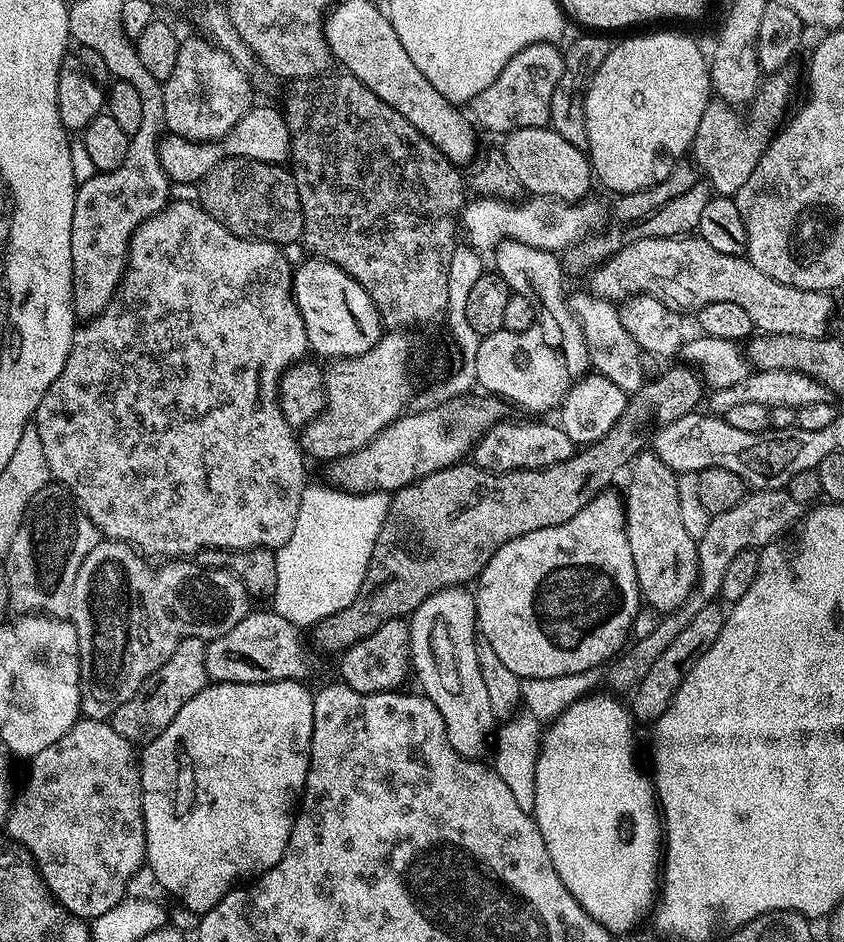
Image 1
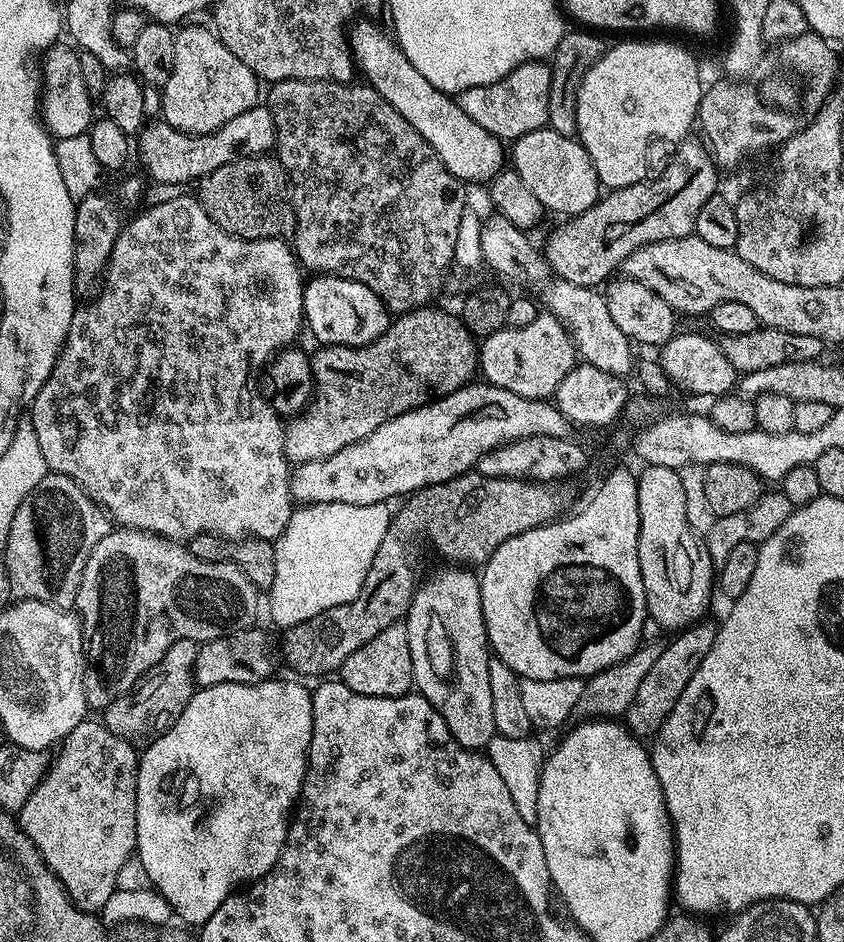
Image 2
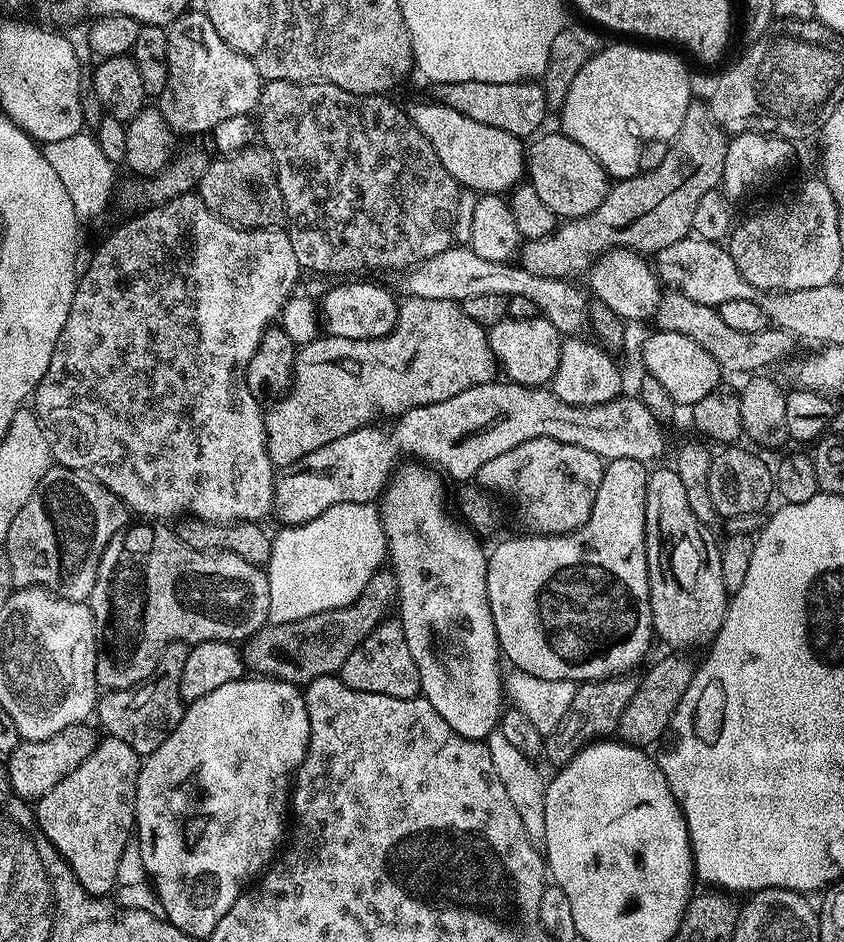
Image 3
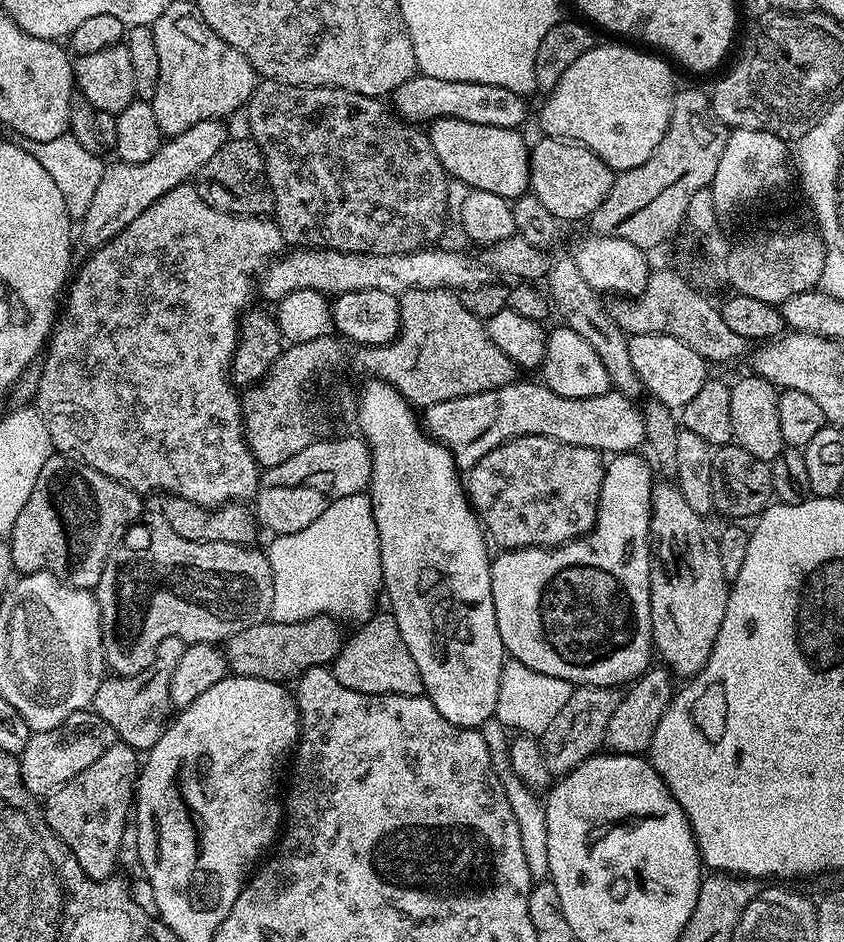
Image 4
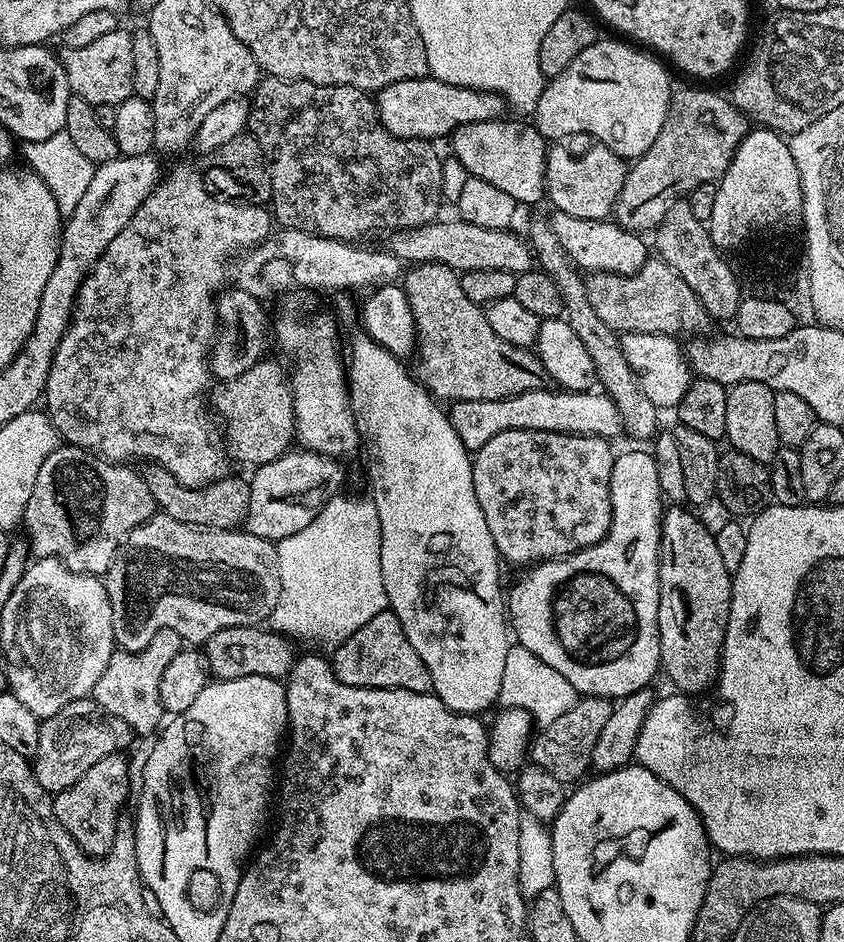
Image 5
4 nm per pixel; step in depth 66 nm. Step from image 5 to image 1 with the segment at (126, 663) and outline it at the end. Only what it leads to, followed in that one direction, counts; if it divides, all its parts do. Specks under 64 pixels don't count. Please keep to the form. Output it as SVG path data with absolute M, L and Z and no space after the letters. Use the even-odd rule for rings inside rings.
M187 636L184 640L179 640L176 644L174 654L150 674L148 681L114 714L110 717L110 723L122 738L126 738L133 746L143 746L154 742L170 722L174 722L174 717L194 694L198 694L203 688L208 687L210 681L206 674L206 650L208 645L202 638L197 636Z

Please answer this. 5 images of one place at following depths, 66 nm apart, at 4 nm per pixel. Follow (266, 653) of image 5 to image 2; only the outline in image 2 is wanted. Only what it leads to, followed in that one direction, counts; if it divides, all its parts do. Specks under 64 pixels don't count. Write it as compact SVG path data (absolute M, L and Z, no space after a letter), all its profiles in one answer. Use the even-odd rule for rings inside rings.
M395 534L385 536L362 582L362 590L358 590L353 600L330 610L322 610L322 614L314 618L283 629L284 637L278 640L278 652L283 663L285 660L300 678L324 678L329 674L339 673L342 662L346 662L346 658L350 658L350 654L354 654L358 646L366 646L366 642L370 642L374 634L386 630L386 626L401 623L407 617L417 587L416 568L408 557L407 542Z

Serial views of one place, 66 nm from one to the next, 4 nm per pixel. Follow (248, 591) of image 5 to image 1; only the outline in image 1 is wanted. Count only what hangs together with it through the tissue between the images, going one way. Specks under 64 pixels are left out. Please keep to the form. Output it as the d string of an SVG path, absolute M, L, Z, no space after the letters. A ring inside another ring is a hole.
M97 539L94 550L86 554L82 566L78 566L78 578L74 578L72 611L70 619L78 634L80 651L80 711L90 720L108 720L174 654L176 644L187 636L197 636L205 642L218 638L250 611L250 597L244 583L222 568L205 568L191 559L172 562L169 568L155 572L141 553L130 544L118 540Z

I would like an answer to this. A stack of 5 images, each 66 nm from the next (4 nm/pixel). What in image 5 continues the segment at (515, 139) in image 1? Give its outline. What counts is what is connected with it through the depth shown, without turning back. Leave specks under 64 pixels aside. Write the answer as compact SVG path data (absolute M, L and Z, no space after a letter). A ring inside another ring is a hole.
M597 143L596 148L588 148L581 156L575 156L570 149L564 148L568 146L552 146L548 149L548 161L546 162L546 182L544 187L546 189L546 200L547 203L552 203L551 206L555 211L561 212L562 214L574 214L574 218L586 218L587 220L606 220L613 215L616 207L616 199L618 194L622 194L622 182L626 182L626 174L628 173L629 165L624 159L618 154L614 154L614 150L610 150L605 144Z

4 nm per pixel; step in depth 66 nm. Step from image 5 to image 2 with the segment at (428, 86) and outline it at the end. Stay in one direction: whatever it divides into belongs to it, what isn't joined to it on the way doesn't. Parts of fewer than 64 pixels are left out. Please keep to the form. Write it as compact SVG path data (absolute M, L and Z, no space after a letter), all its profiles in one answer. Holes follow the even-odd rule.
M530 60L498 82L486 86L474 86L459 93L458 102L482 130L494 134L502 142L516 140L522 134L545 127L550 110L550 90L552 89L552 66L543 60Z

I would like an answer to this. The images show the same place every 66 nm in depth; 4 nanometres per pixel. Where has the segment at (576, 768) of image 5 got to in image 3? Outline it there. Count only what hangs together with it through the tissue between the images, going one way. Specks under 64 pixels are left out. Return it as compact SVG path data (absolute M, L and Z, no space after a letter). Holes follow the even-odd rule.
M632 674L581 683L573 700L561 711L560 720L544 736L543 759L548 759L552 766L559 766L566 763L585 744L611 737L619 727L622 710L626 710L630 698L634 698L637 683L637 677Z

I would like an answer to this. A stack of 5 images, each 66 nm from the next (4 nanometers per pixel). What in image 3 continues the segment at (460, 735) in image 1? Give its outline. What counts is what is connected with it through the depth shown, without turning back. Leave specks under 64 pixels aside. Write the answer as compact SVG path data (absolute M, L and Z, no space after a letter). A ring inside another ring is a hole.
M403 465L393 475L380 500L381 520L388 544L386 554L398 585L398 619L412 645L421 695L456 733L471 740L485 741L499 725L500 702L504 700L502 672L500 674L502 653L486 594L488 556L467 527L462 528L448 517L441 475L425 465L409 465Z

